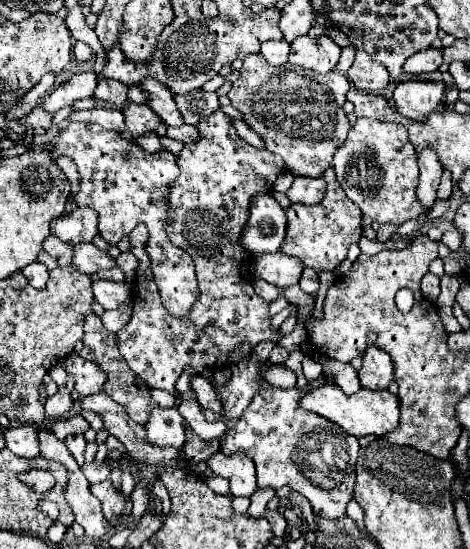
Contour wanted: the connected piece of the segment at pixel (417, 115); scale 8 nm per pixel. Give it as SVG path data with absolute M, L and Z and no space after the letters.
M407 78L397 84L393 92L395 108L399 114L411 120L423 122L429 112L437 110L445 96L445 84L435 80Z

